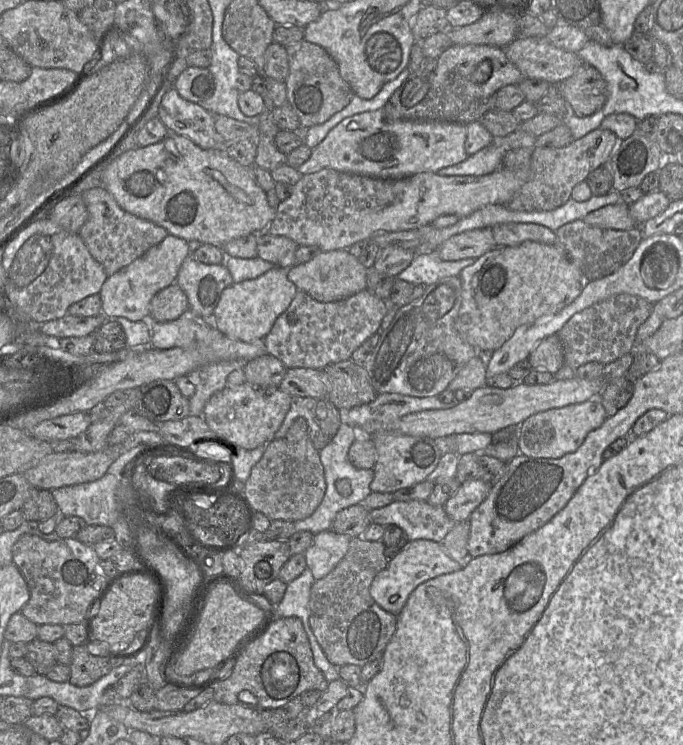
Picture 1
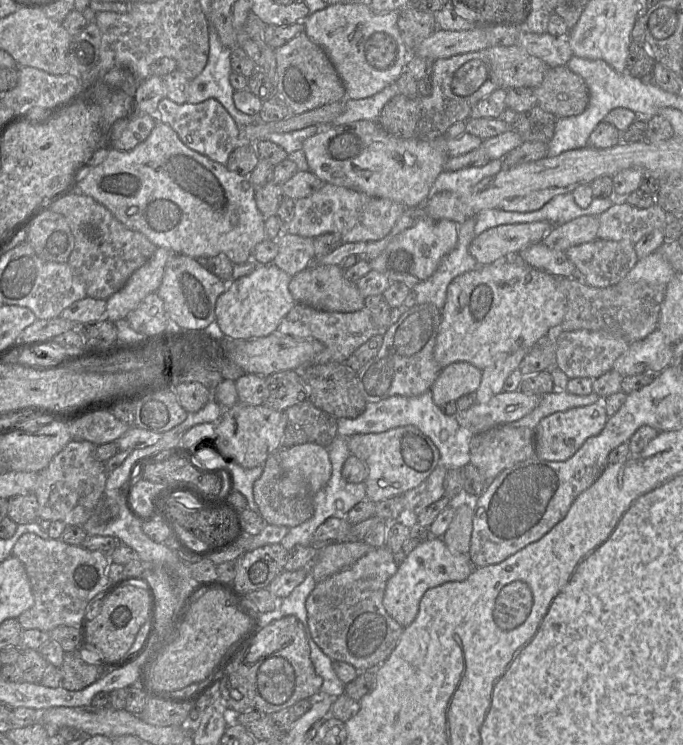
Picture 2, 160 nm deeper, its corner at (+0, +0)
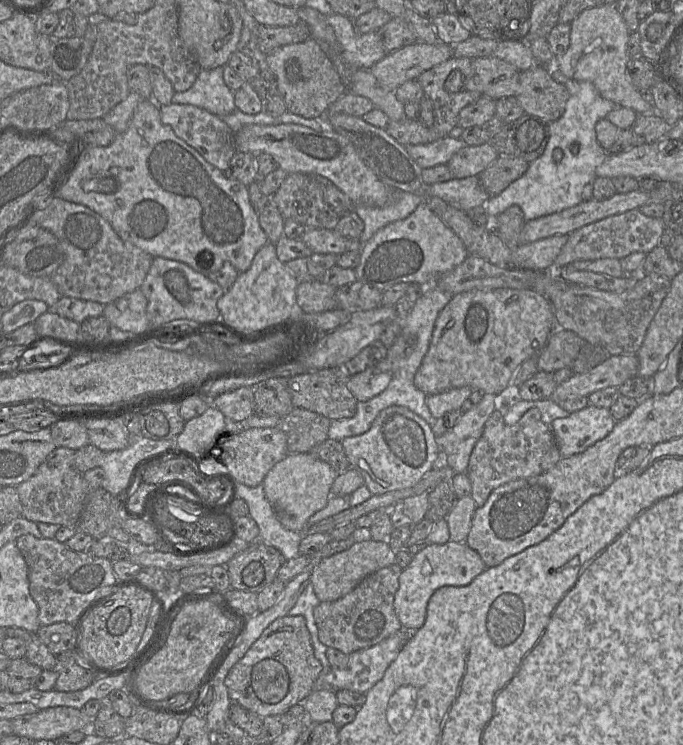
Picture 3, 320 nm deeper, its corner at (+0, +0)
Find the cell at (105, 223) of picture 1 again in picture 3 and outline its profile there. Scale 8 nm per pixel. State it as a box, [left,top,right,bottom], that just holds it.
[28,196,154,304]

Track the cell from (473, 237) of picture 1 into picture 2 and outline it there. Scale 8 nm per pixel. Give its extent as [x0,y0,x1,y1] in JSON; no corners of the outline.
[469,221,552,265]

